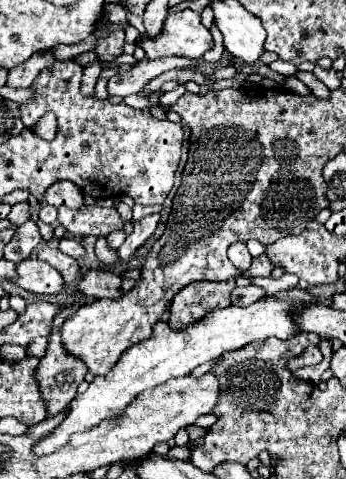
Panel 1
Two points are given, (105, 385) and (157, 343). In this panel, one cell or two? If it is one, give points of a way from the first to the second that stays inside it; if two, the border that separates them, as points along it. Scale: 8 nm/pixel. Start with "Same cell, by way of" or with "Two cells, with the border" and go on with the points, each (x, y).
Same cell, by way of (133, 372)

